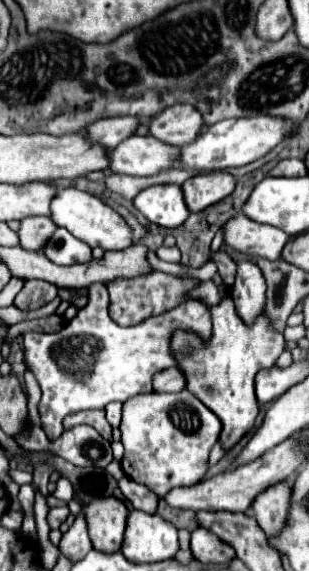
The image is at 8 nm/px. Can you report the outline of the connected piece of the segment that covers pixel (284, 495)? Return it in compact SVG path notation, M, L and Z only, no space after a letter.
M285 480L257 494L251 510L259 526L265 530L265 534L277 534L277 530L285 526L285 518L289 512L289 498L291 498L291 488Z

